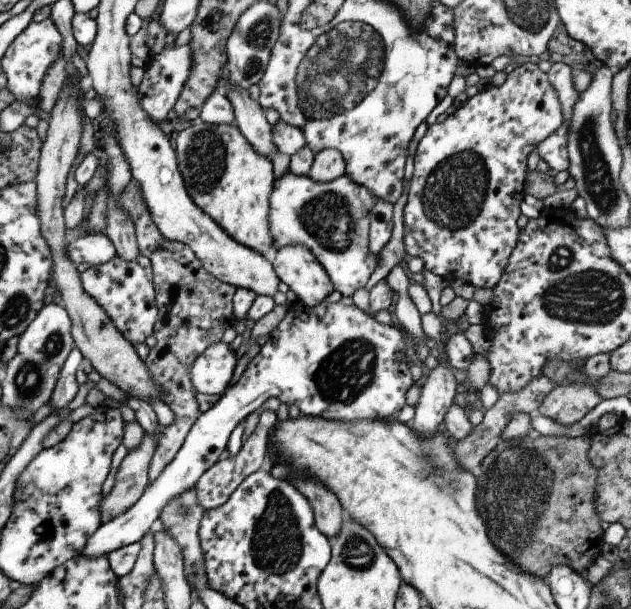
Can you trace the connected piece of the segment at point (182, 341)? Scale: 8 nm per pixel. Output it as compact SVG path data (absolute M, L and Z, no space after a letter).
M186 246L176 252L159 248L148 259L151 263L151 282L157 307L152 332L156 343L149 349L142 363L152 375L154 383L160 385L162 401L172 410L172 423L162 428L148 465L146 485L154 481L170 463L200 414L195 399L196 391L192 389L188 373L194 359L212 343L220 341L224 331L235 321L232 296L236 288L206 273L192 250Z

